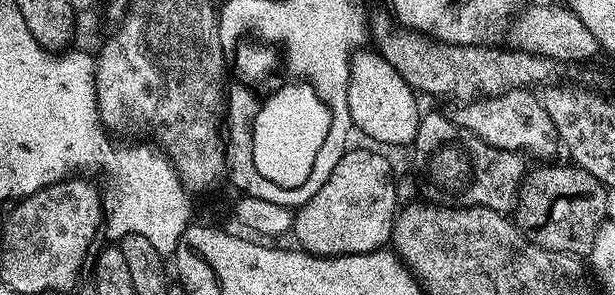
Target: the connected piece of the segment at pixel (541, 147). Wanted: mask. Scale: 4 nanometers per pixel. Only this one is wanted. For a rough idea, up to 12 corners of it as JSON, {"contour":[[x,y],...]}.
{"contour":[[533,90],[480,99],[454,122],[496,149],[559,150]]}

